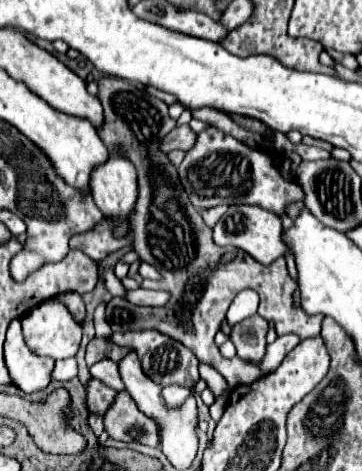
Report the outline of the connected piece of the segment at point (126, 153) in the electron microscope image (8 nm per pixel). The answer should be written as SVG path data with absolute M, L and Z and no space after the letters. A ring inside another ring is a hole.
M102 77L98 81L98 99L104 107L104 127L98 131L100 139L108 147L110 155L116 153L118 157L126 157L138 173L138 201L136 217L132 221L134 251L142 261L164 273L164 283L154 283L154 289L170 293L164 307L136 307L122 297L114 297L106 305L106 321L112 331L156 329L168 337L174 337L192 349L202 363L212 365L220 375L224 375L230 389L262 377L256 365L238 357L222 357L214 343L214 335L220 330L232 299L242 289L258 291L260 315L274 321L278 335L296 333L302 339L320 335L320 323L324 317L308 317L302 309L294 309L292 305L296 283L286 271L284 257L276 259L272 265L262 265L242 249L208 245L208 241L214 241L212 229L204 223L200 211L184 199L178 169L160 149L162 137L176 127L176 121L168 115L168 105L118 77ZM204 229L208 229L208 237L204 237Z

